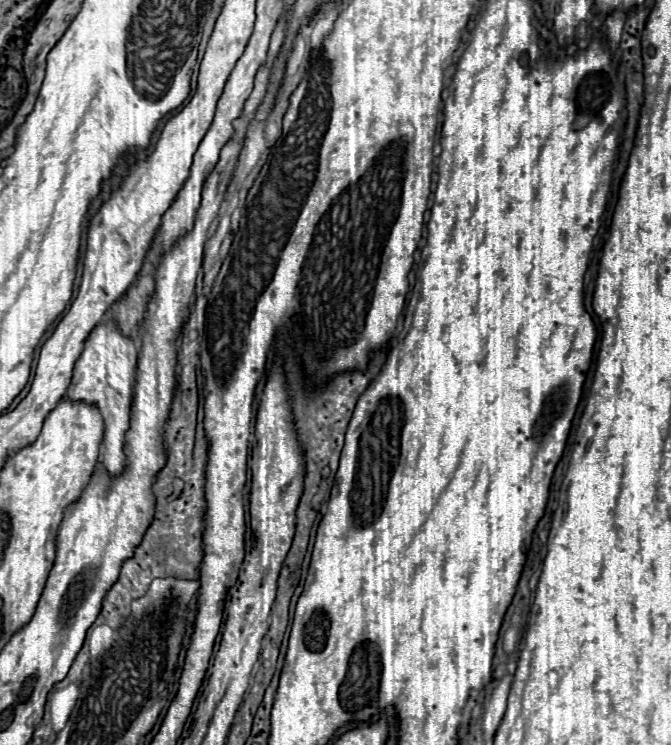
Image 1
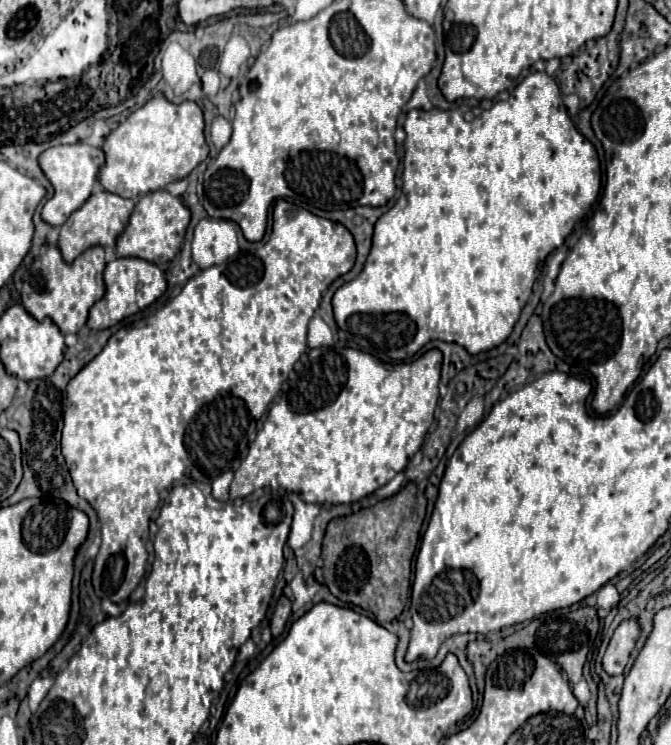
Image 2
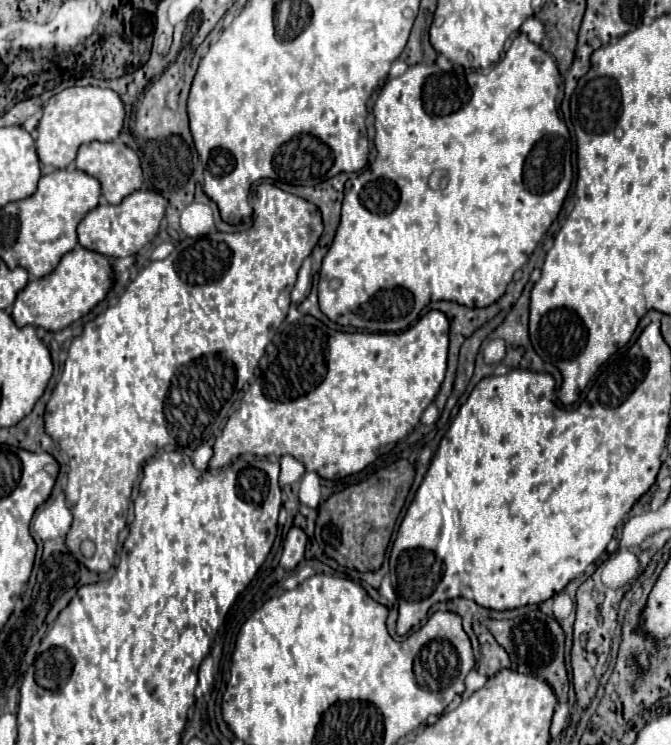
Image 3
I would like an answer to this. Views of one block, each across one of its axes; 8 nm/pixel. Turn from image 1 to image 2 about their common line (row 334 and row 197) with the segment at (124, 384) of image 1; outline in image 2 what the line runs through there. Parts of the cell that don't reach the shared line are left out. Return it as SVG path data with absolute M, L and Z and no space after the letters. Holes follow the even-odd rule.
M106 190L94 192L76 212L70 214L66 224L60 226L58 246L62 250L64 260L72 262L76 256L80 256L90 246L114 246L116 236L126 228L132 210L134 210L134 200L130 200L130 198L122 198L122 196L106 192Z

